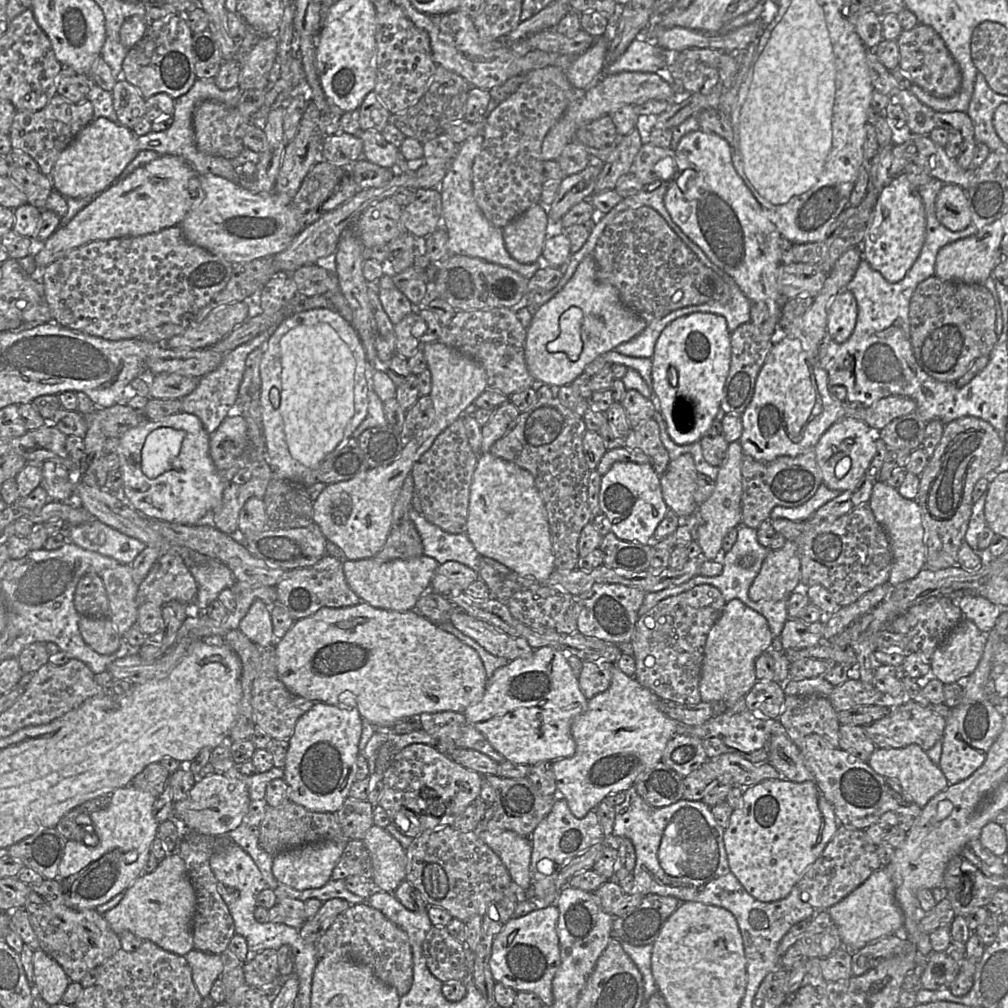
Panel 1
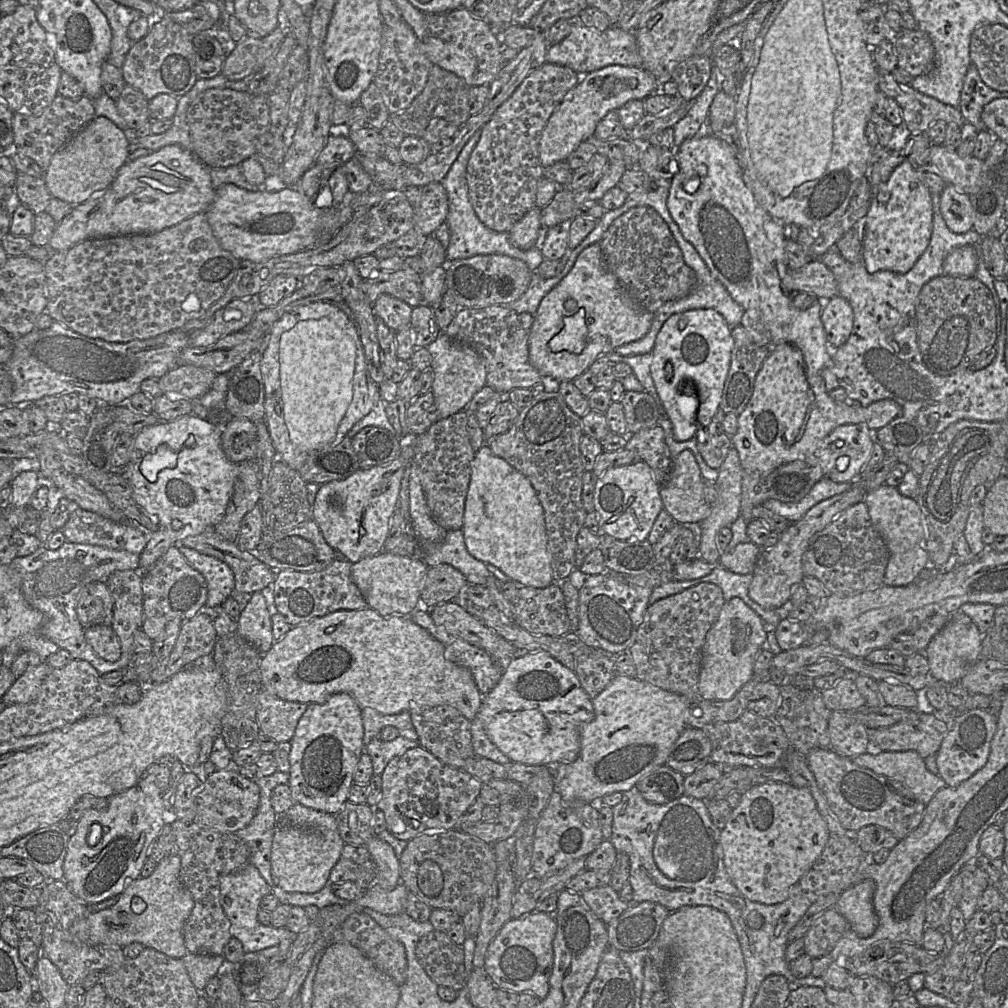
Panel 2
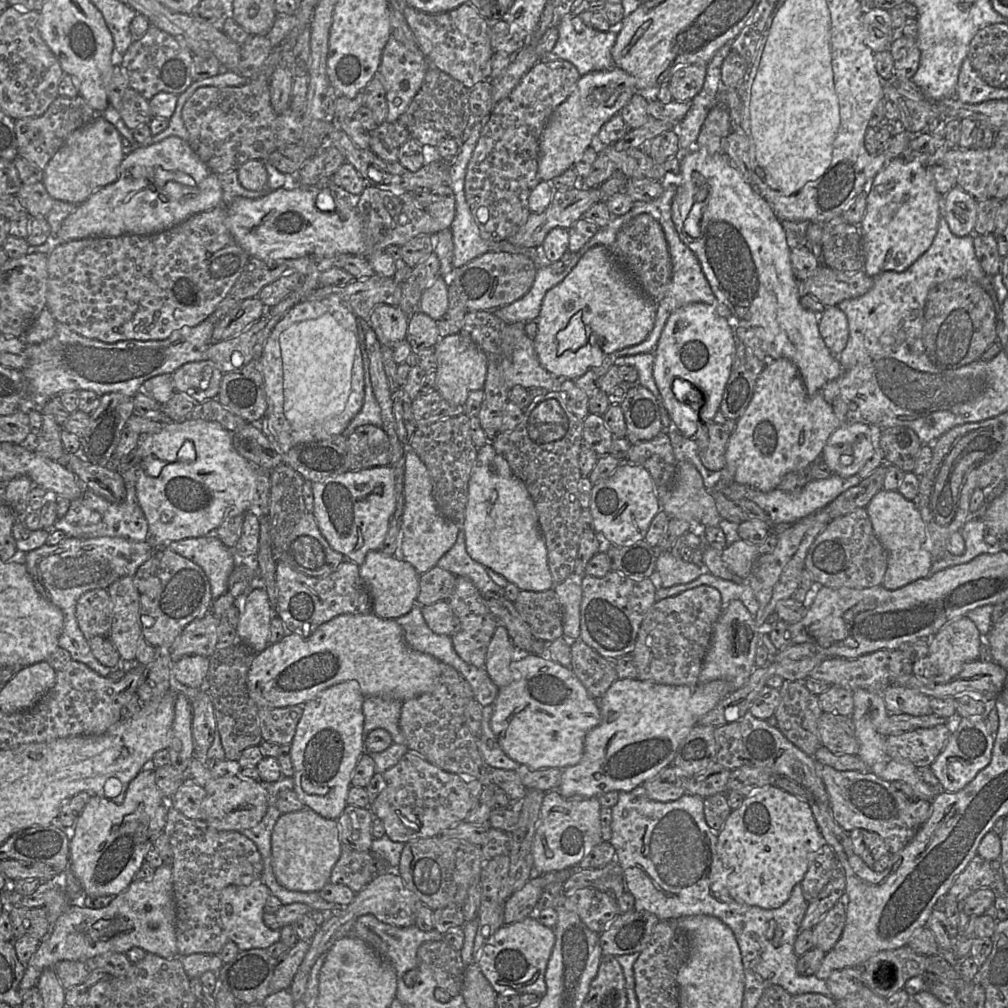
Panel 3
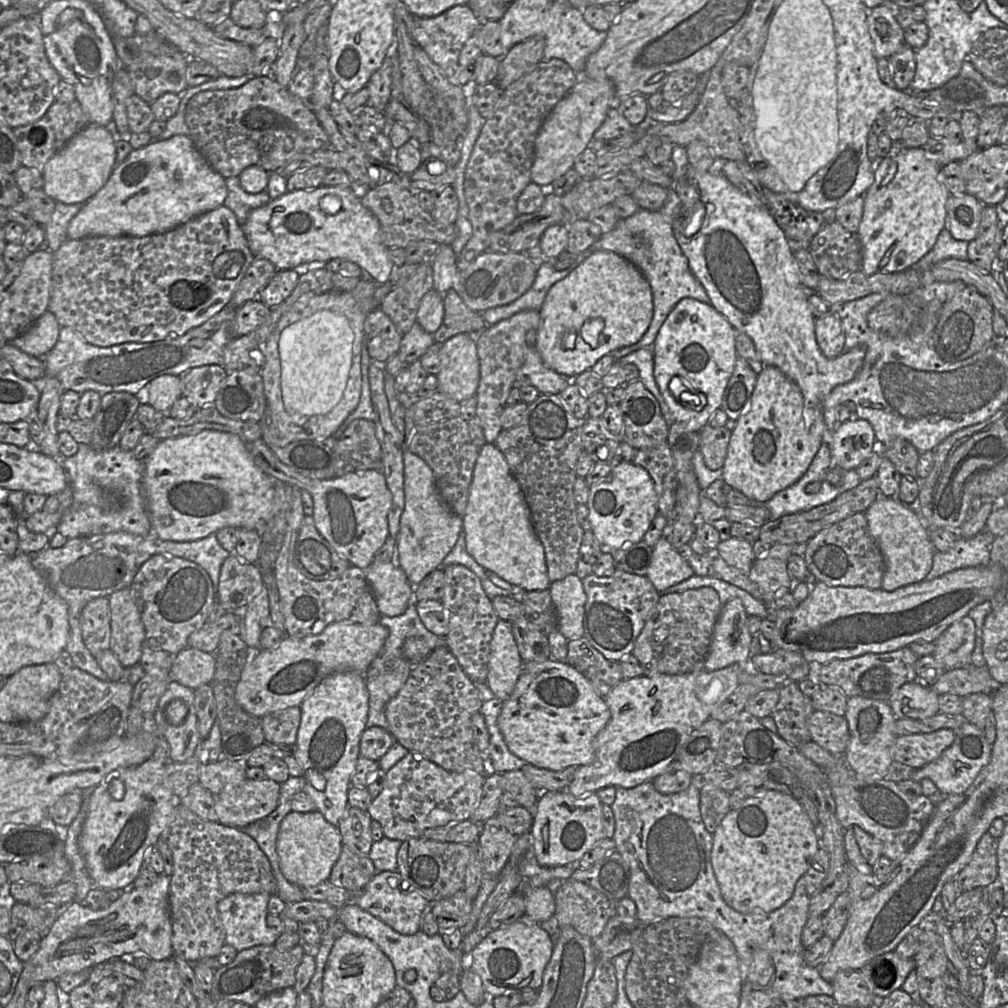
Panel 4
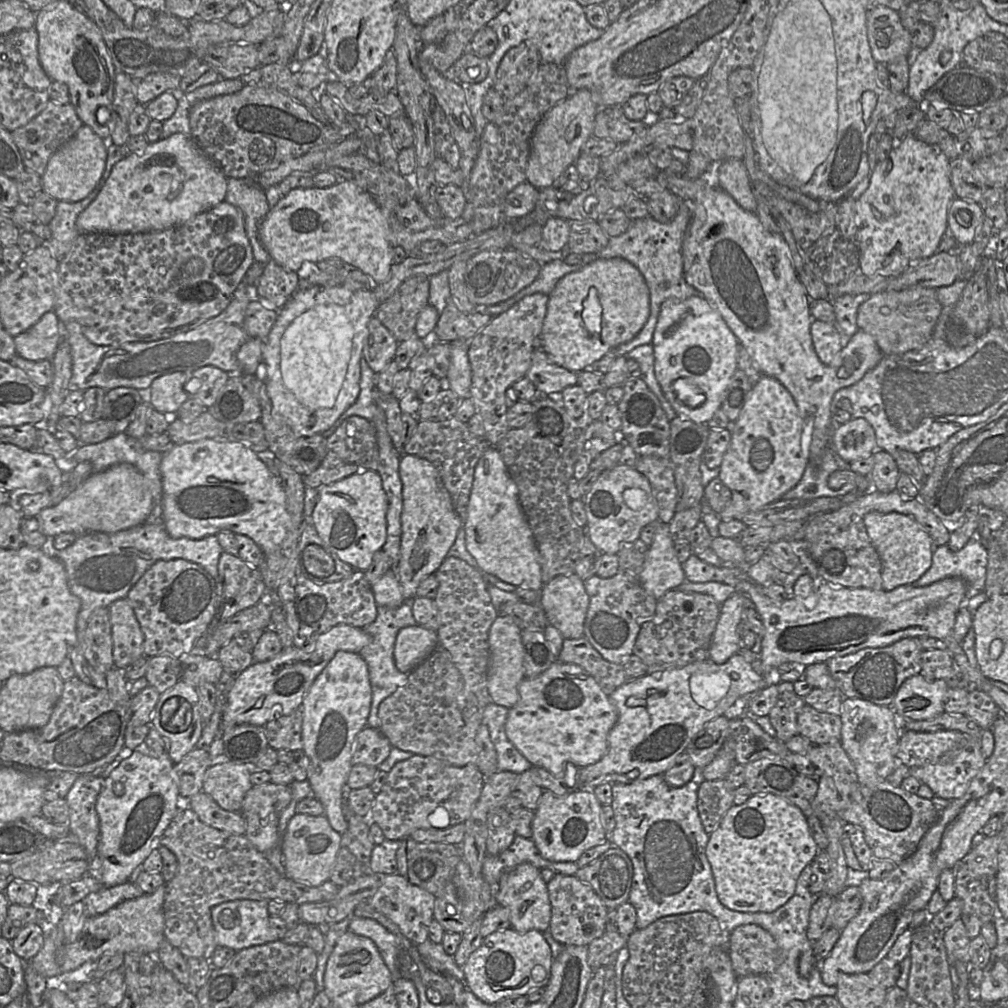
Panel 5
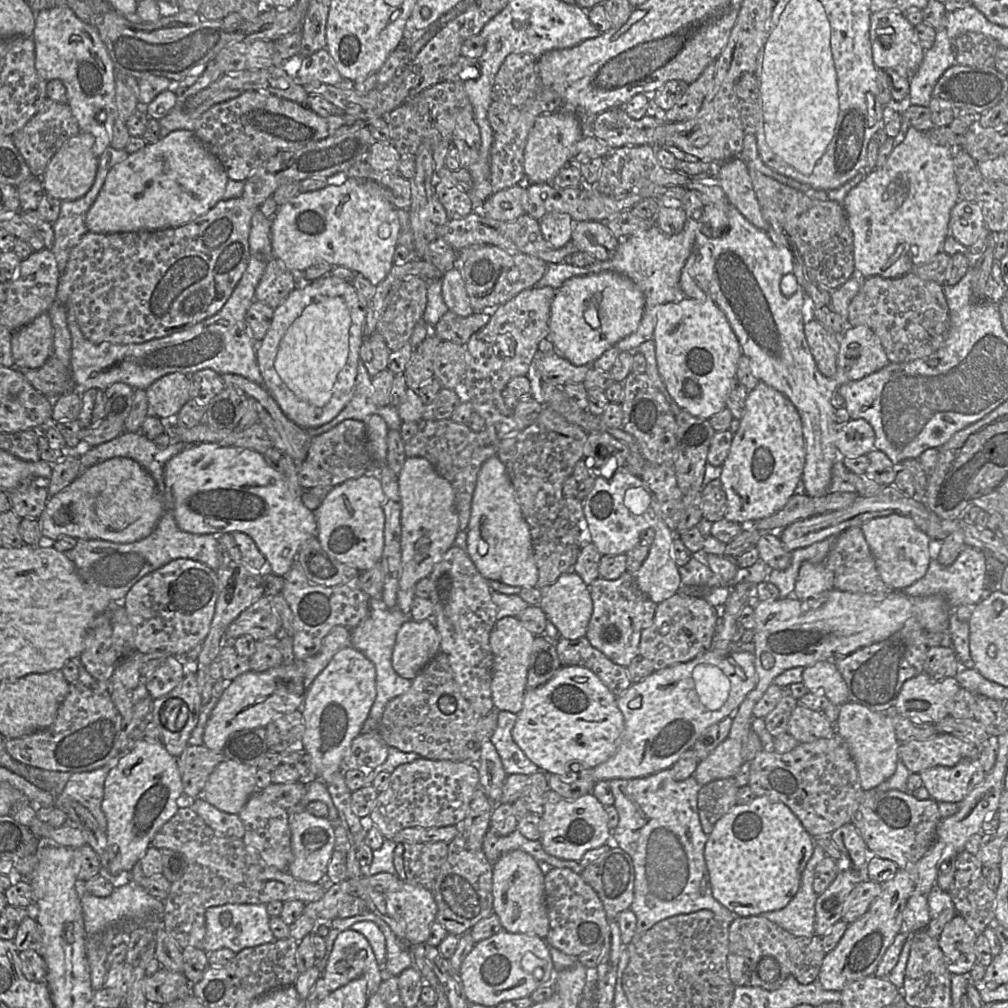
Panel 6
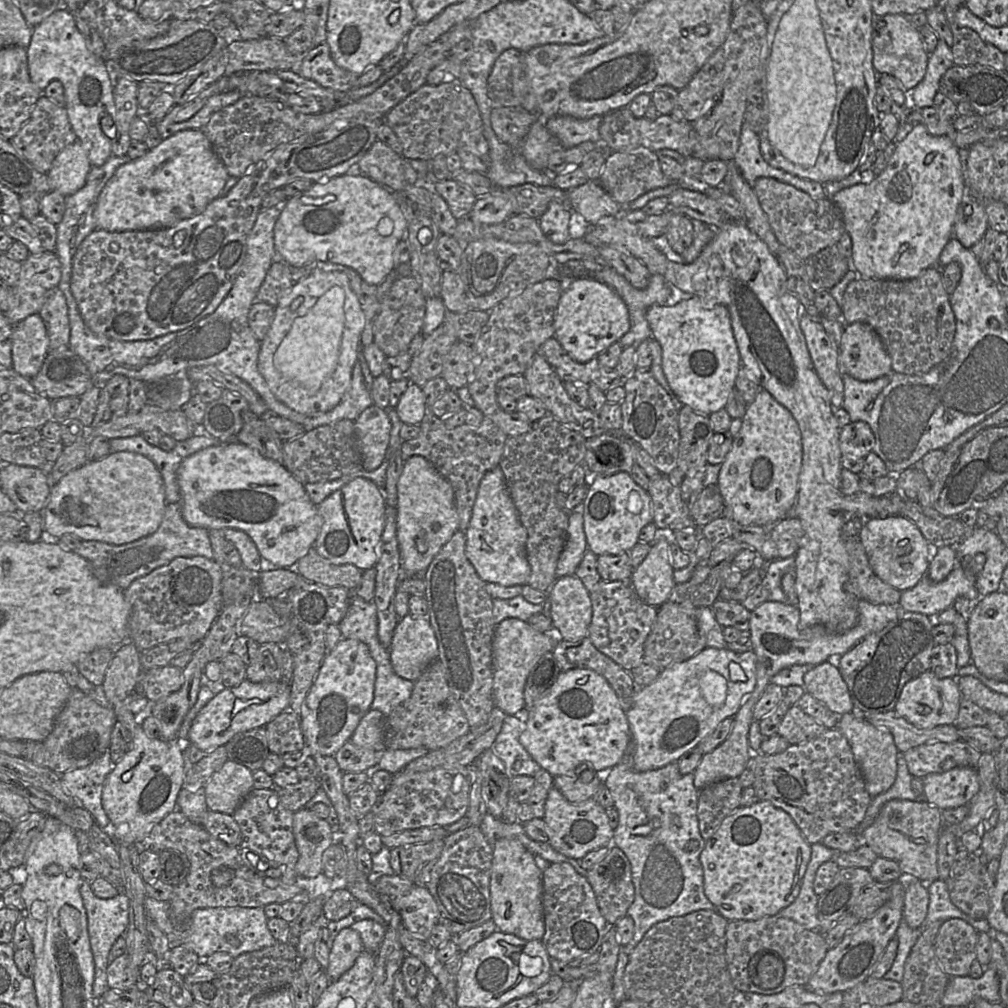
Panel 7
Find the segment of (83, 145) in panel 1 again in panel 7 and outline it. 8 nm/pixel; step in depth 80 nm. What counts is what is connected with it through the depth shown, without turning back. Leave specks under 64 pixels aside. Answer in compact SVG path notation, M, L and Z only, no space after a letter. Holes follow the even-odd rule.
M76 140L66 146L52 162L47 172L50 191L69 196L81 189L92 165L83 144Z

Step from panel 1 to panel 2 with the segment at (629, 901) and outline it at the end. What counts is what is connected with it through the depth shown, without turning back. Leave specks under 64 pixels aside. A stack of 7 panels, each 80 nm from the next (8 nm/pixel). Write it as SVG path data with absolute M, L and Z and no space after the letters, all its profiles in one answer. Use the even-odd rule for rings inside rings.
M610 885L585 890L581 896L592 913L606 924L631 906L631 903L621 900L619 893Z

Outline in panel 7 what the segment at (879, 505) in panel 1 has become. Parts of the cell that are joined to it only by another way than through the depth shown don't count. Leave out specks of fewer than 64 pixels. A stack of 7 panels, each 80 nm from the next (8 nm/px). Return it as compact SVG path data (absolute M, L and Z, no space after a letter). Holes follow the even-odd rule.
M904 516L865 519L858 539L867 554L873 572L885 583L899 591L913 588L928 573L928 547L919 528Z

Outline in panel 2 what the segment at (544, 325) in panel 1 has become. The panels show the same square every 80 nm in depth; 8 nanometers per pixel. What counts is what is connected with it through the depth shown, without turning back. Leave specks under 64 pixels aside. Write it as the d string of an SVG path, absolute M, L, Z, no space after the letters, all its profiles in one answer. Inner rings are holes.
M599 243L590 245L578 256L573 268L562 281L547 293L533 315L534 321L528 333L529 360L543 377L552 377L557 381L573 381L586 372L599 356L615 352L616 348L641 339L650 329L654 314L635 302L622 288L617 279L605 266Z

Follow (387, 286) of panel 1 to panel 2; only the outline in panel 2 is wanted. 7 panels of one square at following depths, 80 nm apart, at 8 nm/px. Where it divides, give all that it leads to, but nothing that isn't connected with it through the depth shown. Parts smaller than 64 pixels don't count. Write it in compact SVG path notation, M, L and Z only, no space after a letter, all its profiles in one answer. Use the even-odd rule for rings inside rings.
M388 294L378 297L373 305L373 314L375 318L380 318L390 329L397 332L410 324L413 308L406 302Z

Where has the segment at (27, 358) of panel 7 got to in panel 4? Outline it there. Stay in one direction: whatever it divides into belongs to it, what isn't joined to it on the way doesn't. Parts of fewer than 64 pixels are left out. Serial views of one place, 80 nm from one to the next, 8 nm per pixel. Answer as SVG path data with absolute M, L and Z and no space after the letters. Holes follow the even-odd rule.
M46 310L34 324L11 342L15 347L31 356L43 357L56 344L59 330L60 325L55 315Z

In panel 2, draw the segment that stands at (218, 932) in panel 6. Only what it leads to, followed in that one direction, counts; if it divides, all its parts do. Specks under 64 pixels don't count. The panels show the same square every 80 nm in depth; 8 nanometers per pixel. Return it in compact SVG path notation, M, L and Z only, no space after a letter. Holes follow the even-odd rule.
M248 863L238 872L222 875L219 879L219 889L220 903L230 921L231 935L242 943L245 953L278 946L280 941L289 935L290 930L286 927L265 926L258 921L260 900L271 893L271 889L253 864Z

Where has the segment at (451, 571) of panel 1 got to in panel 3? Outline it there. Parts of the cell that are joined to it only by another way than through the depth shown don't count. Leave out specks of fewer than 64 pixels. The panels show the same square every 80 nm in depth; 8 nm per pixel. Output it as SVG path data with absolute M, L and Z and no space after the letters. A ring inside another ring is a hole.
M437 566L420 575L417 602L431 605L438 601L447 601L454 591L456 576Z

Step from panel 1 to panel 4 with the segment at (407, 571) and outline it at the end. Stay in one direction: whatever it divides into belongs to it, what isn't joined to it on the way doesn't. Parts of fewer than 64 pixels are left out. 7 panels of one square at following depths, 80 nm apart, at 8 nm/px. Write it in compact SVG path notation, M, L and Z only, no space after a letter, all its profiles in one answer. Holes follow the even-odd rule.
M372 562L365 575L381 615L392 617L405 612L415 587L396 562Z

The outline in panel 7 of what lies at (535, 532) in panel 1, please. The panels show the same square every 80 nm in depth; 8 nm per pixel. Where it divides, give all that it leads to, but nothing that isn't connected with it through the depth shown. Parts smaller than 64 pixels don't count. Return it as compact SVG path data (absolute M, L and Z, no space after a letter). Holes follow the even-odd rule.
M500 466L488 471L482 478L466 535L466 557L479 578L485 583L504 587L527 585L531 568L526 557L527 531L520 521L518 511L511 498L504 473Z

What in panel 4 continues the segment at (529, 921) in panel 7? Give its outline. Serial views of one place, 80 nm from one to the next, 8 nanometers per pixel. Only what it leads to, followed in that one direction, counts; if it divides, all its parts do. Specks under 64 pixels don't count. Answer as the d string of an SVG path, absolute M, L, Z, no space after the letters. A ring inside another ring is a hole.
M524 881L517 891L523 894L525 915L533 922L541 923L554 915L554 892L551 892L548 887L531 887Z

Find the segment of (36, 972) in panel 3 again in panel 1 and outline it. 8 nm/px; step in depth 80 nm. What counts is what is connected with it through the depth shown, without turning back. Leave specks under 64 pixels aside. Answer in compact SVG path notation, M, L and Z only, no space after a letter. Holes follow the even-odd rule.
M178 854L160 860L152 873L136 878L124 892L118 905L103 915L116 934L130 931L143 941L149 940L183 957L194 950L192 920L196 911L196 893L185 862Z

